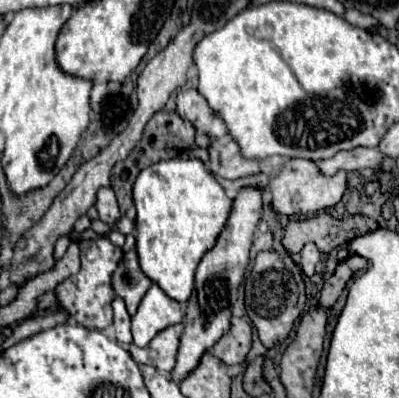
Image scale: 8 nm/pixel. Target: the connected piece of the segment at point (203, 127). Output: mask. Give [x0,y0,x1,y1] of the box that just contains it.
[176,88,226,140]

